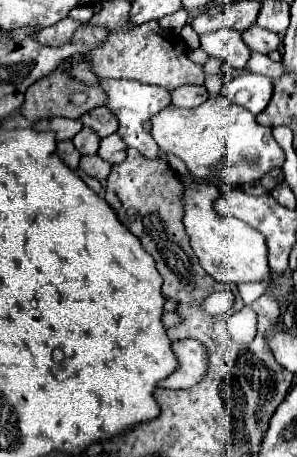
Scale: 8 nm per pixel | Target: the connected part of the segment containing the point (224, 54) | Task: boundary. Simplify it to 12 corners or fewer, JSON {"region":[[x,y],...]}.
{"region":[[236,30],[204,34],[202,50],[222,60],[224,81],[252,54]]}

